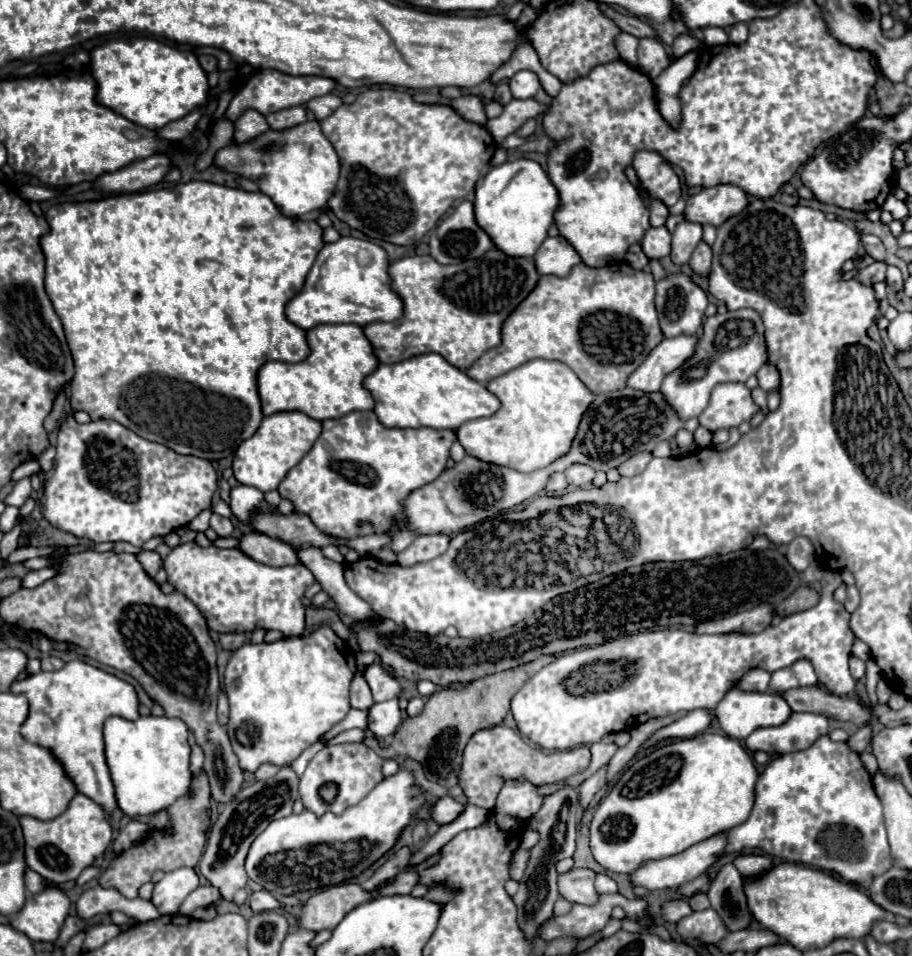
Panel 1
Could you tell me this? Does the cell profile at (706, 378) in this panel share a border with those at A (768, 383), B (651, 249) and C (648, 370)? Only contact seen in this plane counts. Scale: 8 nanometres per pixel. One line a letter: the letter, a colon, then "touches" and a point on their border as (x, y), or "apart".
A: touches (760, 367)
B: apart
C: touches (679, 365)

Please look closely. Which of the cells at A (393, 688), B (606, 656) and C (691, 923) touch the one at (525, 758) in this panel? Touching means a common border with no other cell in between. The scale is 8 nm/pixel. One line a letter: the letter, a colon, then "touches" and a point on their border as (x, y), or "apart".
A: apart
B: touches (544, 748)
C: apart

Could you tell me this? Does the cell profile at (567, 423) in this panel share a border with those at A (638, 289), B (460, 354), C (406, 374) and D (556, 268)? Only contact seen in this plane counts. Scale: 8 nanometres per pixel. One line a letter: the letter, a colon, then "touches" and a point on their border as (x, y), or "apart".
A: touches (547, 359)
B: apart
C: touches (488, 416)
D: apart

